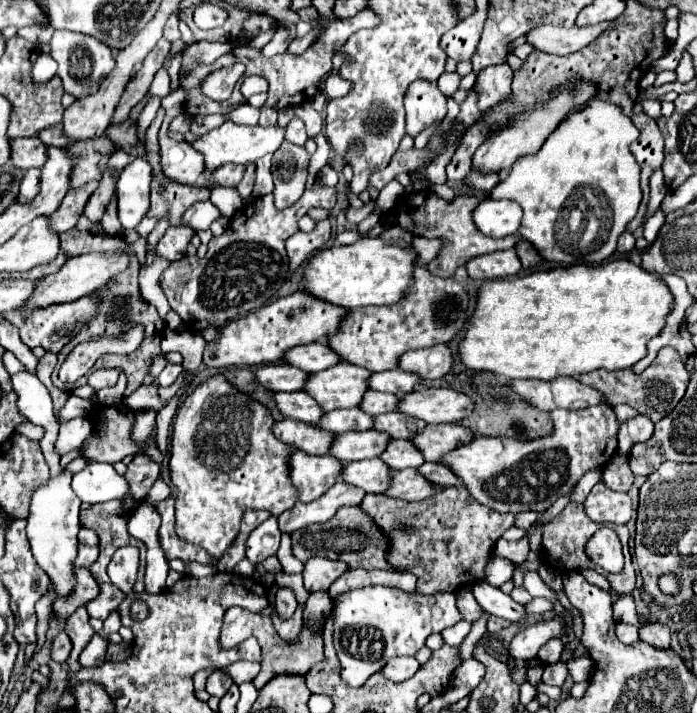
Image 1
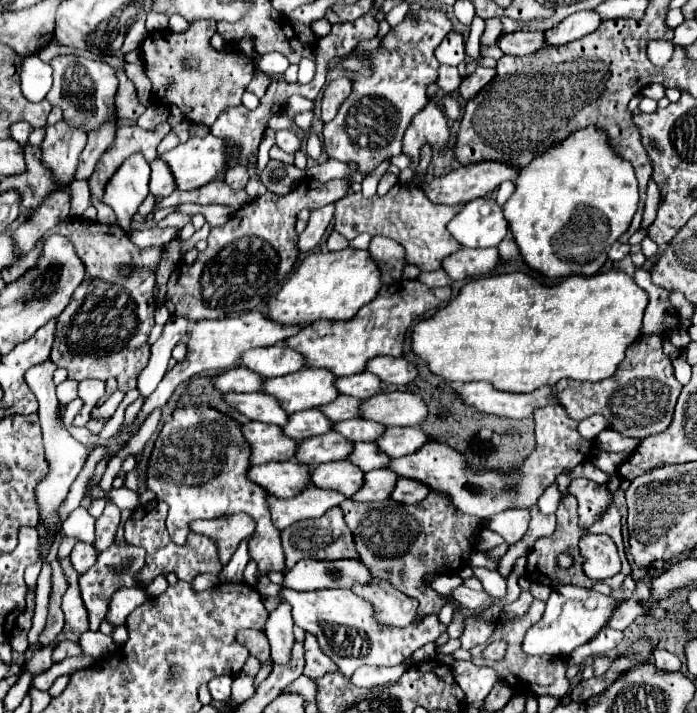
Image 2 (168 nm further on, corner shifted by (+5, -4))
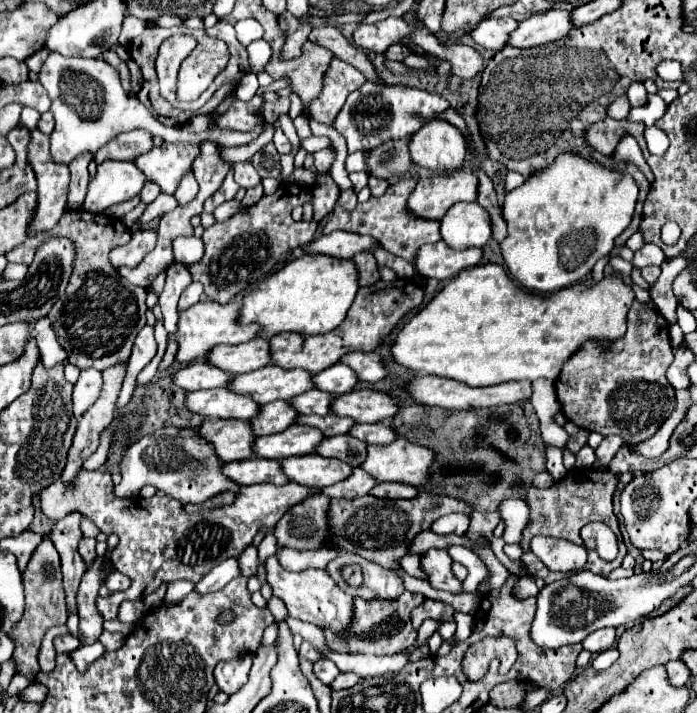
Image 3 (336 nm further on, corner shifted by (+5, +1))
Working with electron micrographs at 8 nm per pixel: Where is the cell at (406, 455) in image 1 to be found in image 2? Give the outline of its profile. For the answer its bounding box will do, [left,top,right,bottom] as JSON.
[349,442,391,472]

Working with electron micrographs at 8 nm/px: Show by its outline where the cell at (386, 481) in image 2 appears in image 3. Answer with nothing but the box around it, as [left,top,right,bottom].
[321,467,375,499]

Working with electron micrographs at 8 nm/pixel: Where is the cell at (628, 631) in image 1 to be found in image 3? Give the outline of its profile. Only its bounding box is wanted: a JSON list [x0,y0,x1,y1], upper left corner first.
[583,629,615,653]

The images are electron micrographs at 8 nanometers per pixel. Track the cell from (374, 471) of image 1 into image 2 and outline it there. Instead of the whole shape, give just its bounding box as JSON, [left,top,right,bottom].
[311,462,365,498]

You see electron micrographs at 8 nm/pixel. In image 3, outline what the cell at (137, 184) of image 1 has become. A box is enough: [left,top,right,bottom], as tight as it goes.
[83,161,145,213]

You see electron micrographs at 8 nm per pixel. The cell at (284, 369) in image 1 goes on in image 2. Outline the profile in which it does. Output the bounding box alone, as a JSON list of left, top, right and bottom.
[215,368,267,392]

